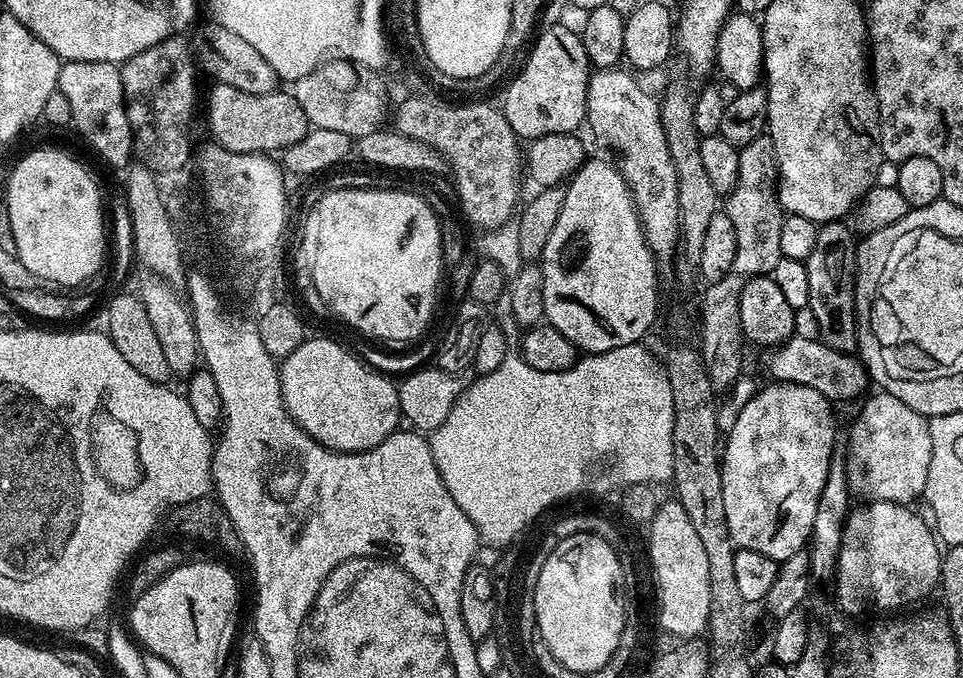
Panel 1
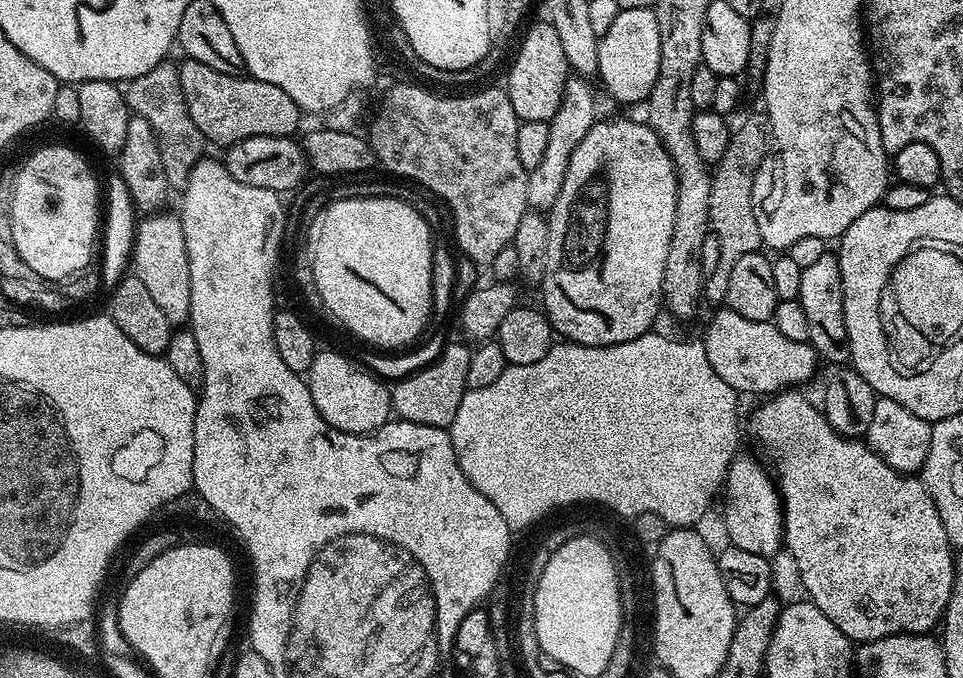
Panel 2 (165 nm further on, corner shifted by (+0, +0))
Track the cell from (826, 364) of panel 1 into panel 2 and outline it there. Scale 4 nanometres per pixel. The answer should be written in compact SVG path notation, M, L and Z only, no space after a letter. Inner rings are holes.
M720 306L708 320L708 329L704 332L702 343L714 374L726 382L738 394L744 392L764 392L775 394L793 386L804 386L816 372L818 357L812 345L793 342L785 338L773 324L767 320L750 322L742 314L734 314L727 306Z

